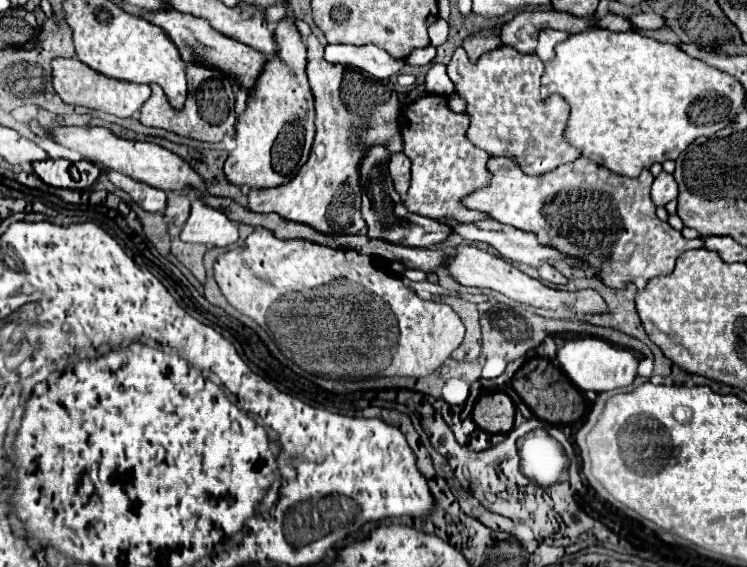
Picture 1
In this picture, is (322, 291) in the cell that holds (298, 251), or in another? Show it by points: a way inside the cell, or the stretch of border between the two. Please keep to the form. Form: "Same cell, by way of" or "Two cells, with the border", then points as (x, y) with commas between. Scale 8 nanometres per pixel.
Same cell, by way of (308, 293)

